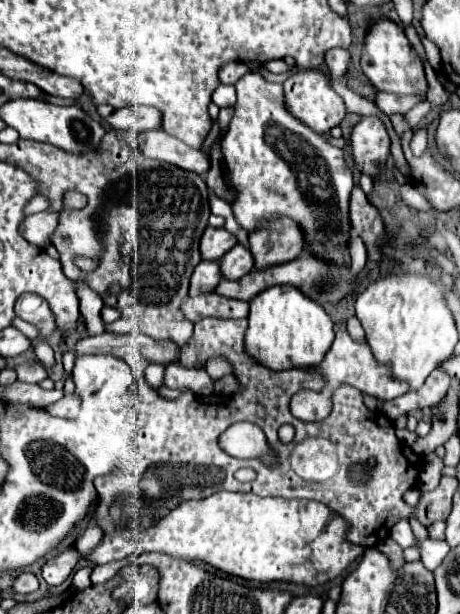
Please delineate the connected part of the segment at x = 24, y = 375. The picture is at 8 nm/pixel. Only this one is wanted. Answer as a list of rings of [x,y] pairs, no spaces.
[[[38,361],[20,365],[16,369],[16,373],[18,373],[18,381],[22,381],[22,383],[40,383],[42,379],[46,379],[46,371]]]

